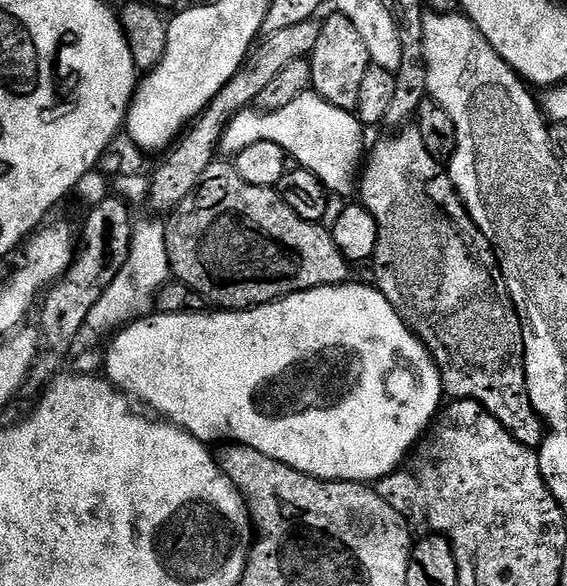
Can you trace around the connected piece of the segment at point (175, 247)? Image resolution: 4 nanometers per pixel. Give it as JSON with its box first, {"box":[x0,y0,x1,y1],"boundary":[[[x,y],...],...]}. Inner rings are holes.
{"box":[166,162,350,310],"boundary":[[[214,162],[210,166],[210,170],[206,170],[206,174],[202,178],[200,185],[176,207],[175,212],[167,217],[166,250],[170,254],[172,275],[179,283],[190,286],[193,292],[202,294],[205,301],[212,303],[213,300],[216,303],[213,305],[220,310],[257,308],[260,304],[269,304],[275,300],[280,300],[282,297],[288,296],[291,292],[305,292],[311,288],[349,283],[350,276],[348,276],[348,268],[350,268],[350,262],[334,242],[331,231],[327,227],[323,228],[325,226],[323,223],[307,220],[296,214],[290,208],[287,201],[280,196],[279,191],[275,187],[254,186],[250,182],[246,182],[246,178],[242,178],[242,174],[238,174],[235,163],[220,163]]]}

